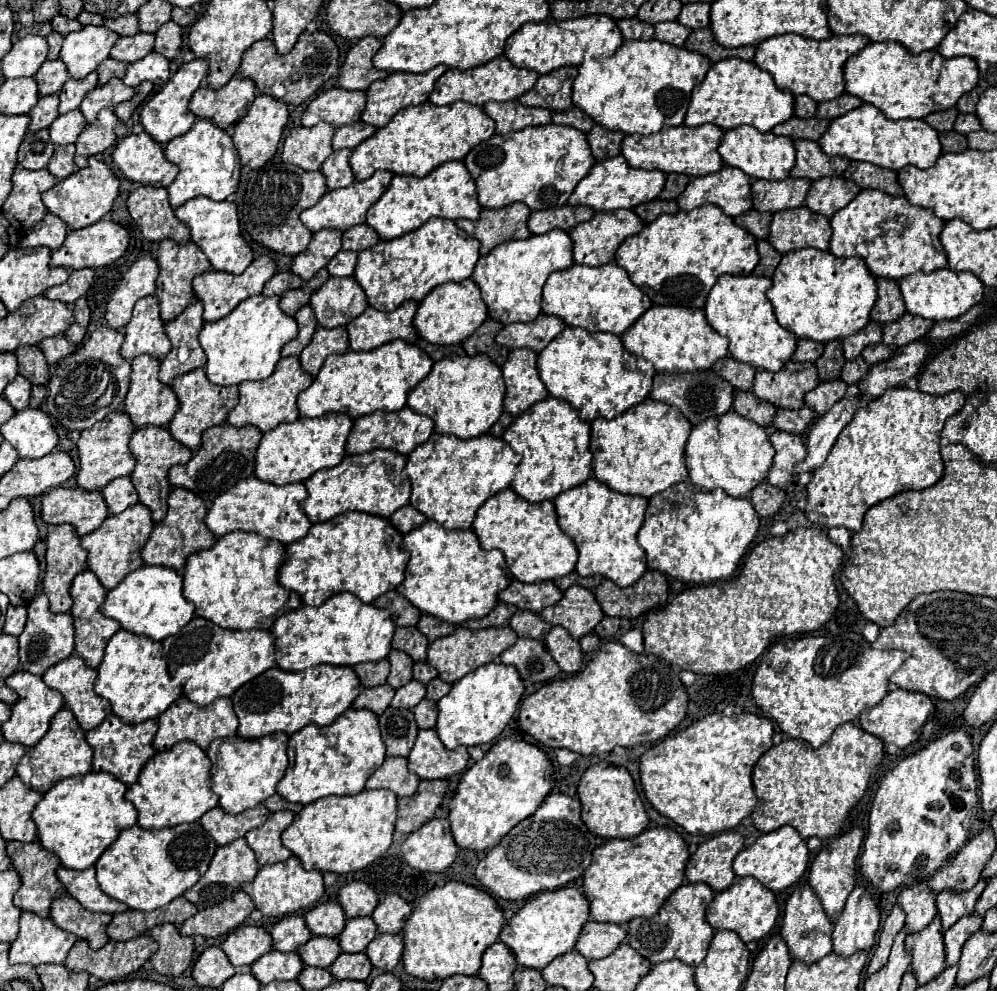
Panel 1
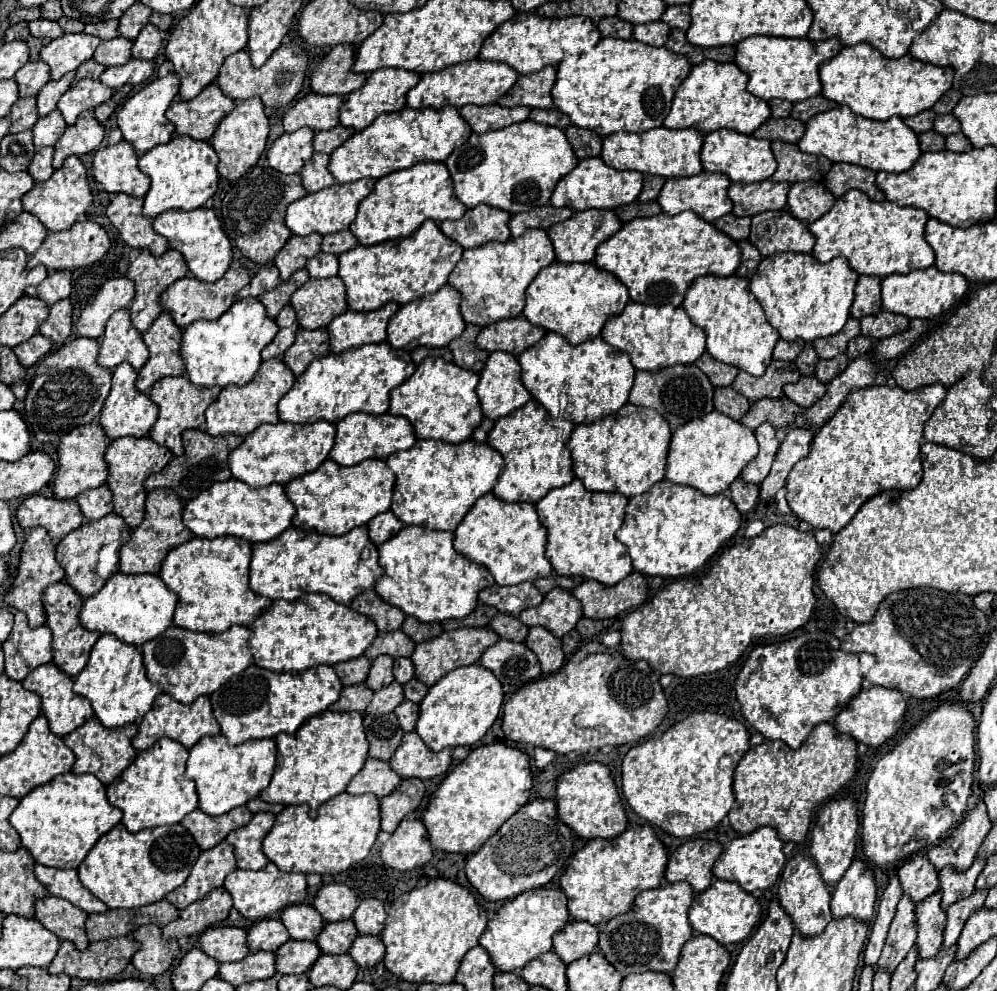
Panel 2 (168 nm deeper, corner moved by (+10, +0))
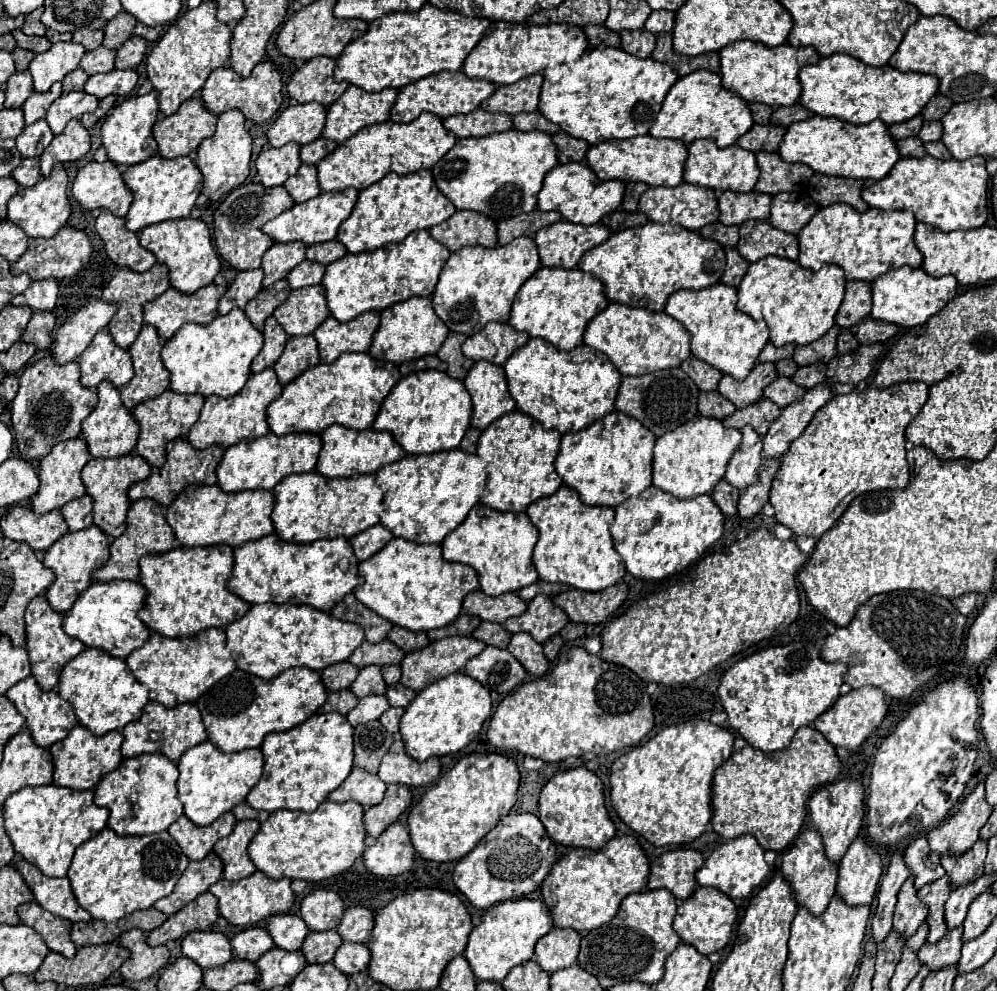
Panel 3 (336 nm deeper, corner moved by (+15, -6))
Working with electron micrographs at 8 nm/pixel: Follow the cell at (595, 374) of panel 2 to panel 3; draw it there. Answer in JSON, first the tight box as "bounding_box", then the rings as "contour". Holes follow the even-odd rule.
{"bounding_box":[503,340,621,434],"contour":[[[529,340],[503,366],[507,388],[517,404],[517,410],[535,418],[545,428],[555,428],[561,434],[577,432],[597,418],[613,412],[613,400],[619,390],[621,374],[603,354],[581,344],[575,350],[559,352],[545,340]]]}

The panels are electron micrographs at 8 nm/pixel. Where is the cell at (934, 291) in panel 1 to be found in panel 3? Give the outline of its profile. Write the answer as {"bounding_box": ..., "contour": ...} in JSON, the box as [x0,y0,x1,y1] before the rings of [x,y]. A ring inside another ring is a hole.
{"bounding_box":[871,268,957,328],"contour":[[[899,268],[871,282],[871,296],[873,296],[871,318],[891,322],[903,328],[915,328],[925,324],[927,318],[931,318],[933,314],[937,314],[937,310],[941,310],[941,306],[953,300],[955,294],[957,294],[957,280],[953,276],[933,278],[925,274],[925,270],[921,268]]]}

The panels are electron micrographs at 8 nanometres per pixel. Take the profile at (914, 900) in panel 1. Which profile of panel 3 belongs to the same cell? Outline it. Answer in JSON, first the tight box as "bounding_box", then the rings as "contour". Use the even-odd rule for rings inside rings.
{"bounding_box":[905,834,945,888],"contour":[[[919,834],[905,850],[905,862],[911,868],[911,874],[915,874],[915,888],[921,888],[945,874],[939,854],[931,852],[927,836]]]}

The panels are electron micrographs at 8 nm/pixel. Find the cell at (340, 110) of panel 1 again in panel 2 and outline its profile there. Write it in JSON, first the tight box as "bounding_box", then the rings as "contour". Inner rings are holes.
{"bounding_box":[282,94,344,132],"contour":[[[306,94],[300,98],[282,118],[284,130],[294,132],[302,126],[312,128],[314,132],[330,130],[340,124],[338,114],[344,98],[342,96],[322,96],[322,94]]]}

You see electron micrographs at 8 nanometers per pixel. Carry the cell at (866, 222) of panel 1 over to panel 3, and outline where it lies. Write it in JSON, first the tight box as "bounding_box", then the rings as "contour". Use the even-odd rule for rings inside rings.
{"bounding_box":[797,204,923,282],"contour":[[[845,204],[819,208],[807,226],[797,234],[799,264],[807,270],[819,270],[823,264],[837,264],[843,268],[847,280],[873,282],[889,270],[901,266],[919,268],[923,262],[921,252],[913,242],[915,216],[911,212],[893,210],[867,210],[857,212]]]}

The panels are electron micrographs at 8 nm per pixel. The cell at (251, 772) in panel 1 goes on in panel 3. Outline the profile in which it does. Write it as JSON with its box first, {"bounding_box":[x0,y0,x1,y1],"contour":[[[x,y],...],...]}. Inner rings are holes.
{"bounding_box":[177,742,263,826],"contour":[[[201,742],[185,750],[185,754],[177,762],[177,770],[179,770],[177,798],[183,804],[183,814],[195,826],[209,826],[223,812],[229,812],[231,808],[241,804],[249,794],[251,786],[259,782],[263,772],[263,754],[259,748],[237,754],[225,754],[217,750],[217,746]]]}

